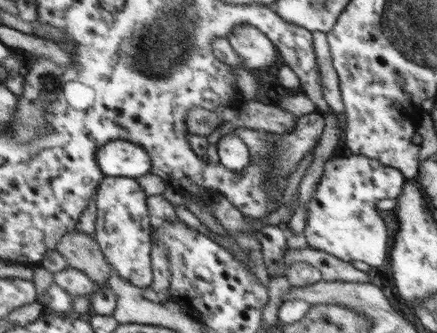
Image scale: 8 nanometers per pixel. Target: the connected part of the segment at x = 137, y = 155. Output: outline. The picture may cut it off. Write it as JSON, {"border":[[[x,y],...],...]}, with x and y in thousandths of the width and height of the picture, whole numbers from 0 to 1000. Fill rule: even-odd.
{"border":[[[288,420],[247,426],[227,450],[222,474],[240,529],[311,538],[346,517],[339,459]]]}

